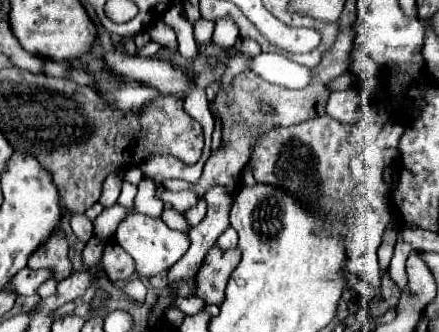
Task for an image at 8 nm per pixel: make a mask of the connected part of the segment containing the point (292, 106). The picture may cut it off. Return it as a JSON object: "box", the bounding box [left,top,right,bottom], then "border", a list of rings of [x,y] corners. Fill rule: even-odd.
{"box":[164,26,352,196],"border":[[[352,26],[340,28],[332,48],[328,48],[328,52],[324,52],[320,64],[312,68],[310,86],[306,86],[302,90],[290,90],[284,86],[270,84],[250,70],[238,74],[232,80],[232,84],[228,88],[220,90],[216,94],[216,98],[210,102],[210,112],[212,112],[214,120],[218,120],[222,124],[222,142],[220,142],[220,148],[214,150],[212,156],[208,158],[202,178],[196,184],[188,184],[184,180],[164,180],[164,188],[174,190],[174,192],[194,190],[198,196],[204,196],[204,192],[208,192],[214,186],[224,186],[226,190],[238,190],[242,170],[246,168],[248,158],[250,158],[250,146],[252,146],[254,136],[258,132],[264,132],[264,128],[270,130],[274,126],[292,126],[292,124],[300,124],[304,120],[322,116],[324,108],[326,108],[326,100],[330,96],[328,82],[332,82],[334,78],[338,78],[340,74],[344,74],[350,68],[350,50],[352,50]],[[264,105],[270,105],[272,113],[262,112],[261,108]]]}

